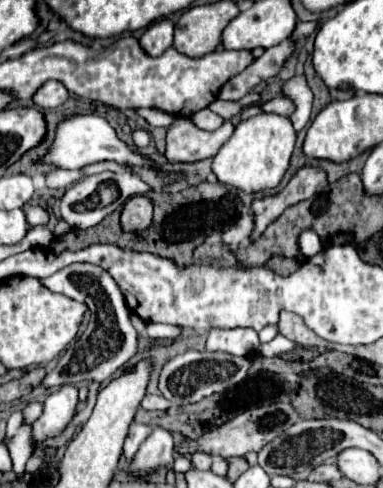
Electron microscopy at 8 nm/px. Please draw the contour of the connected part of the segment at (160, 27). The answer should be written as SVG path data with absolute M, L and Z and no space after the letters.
M159 19L151 23L141 37L141 47L151 57L161 55L171 45L173 45L173 21L171 19Z

